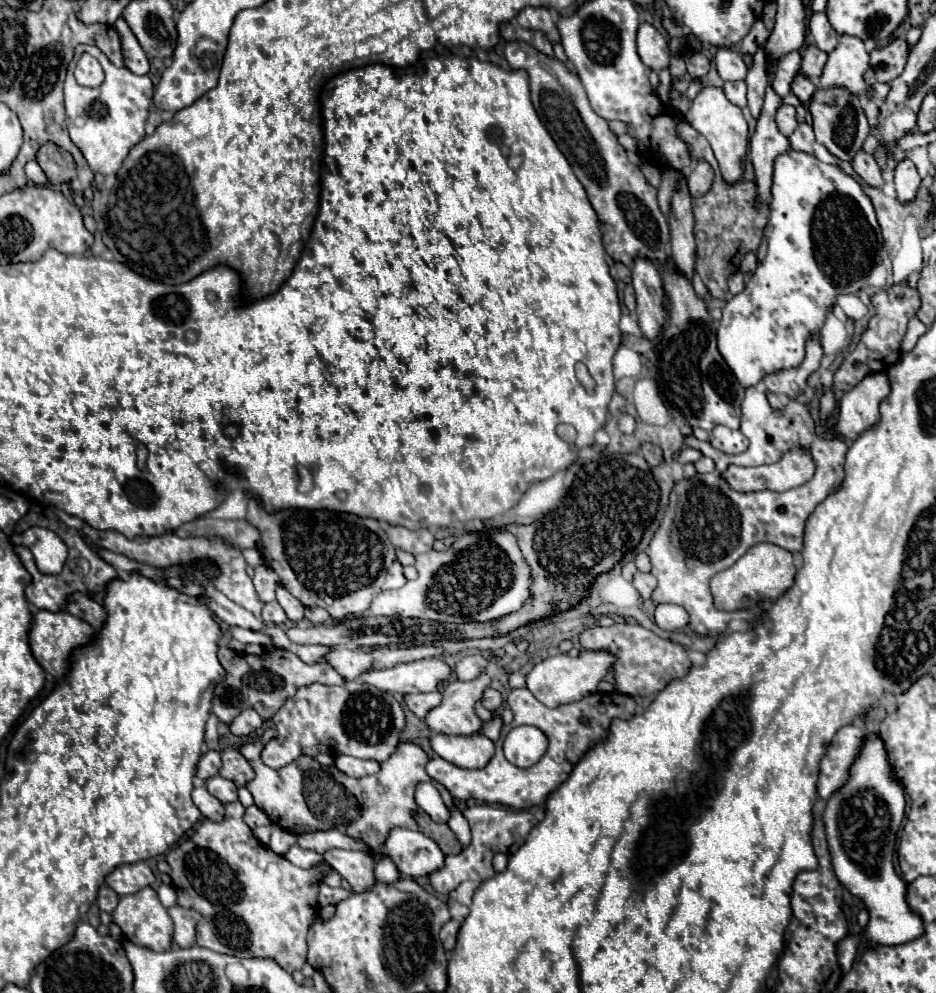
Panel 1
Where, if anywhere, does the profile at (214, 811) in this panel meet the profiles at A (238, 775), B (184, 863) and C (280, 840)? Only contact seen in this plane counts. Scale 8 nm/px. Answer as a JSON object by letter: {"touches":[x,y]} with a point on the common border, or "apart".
{"A":"apart","B":{"touches":[213,821]},"C":"apart"}

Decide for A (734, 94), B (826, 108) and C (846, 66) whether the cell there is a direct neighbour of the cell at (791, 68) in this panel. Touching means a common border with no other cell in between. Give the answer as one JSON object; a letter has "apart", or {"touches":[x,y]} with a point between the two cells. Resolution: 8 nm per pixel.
{"A":"apart","B":"apart","C":"apart"}

